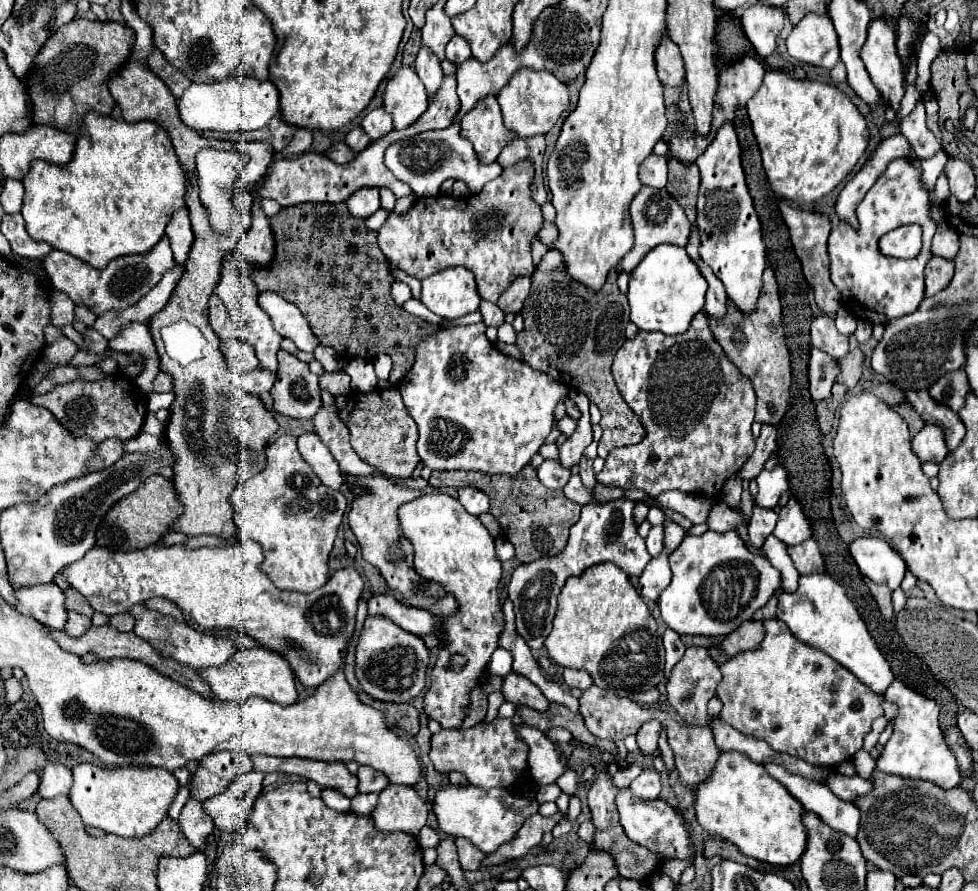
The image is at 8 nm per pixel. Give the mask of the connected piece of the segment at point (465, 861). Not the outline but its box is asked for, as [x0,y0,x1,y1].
[455,838,485,872]

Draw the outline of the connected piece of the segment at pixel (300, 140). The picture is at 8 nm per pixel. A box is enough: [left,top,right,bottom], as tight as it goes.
[275,128,311,160]

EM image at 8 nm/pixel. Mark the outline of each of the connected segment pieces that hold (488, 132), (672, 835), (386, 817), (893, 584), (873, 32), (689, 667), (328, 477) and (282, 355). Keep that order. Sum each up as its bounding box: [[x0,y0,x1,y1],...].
[[461,96,515,164],[615,788,693,862],[371,786,427,836],[851,538,907,590],[859,18,905,112],[667,646,721,726],[297,432,343,490],[271,350,321,418]]

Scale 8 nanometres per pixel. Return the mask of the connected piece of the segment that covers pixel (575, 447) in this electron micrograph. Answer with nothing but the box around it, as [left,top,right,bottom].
[559,390,593,468]

